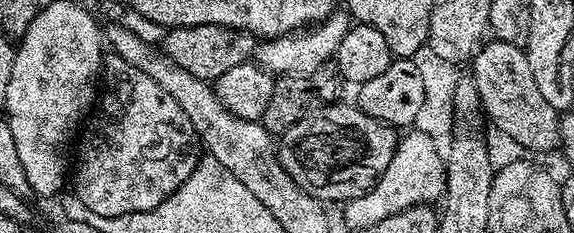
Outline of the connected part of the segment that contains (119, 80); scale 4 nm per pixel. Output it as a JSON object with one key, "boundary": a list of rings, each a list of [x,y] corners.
{"boundary":[[[112,51],[104,57],[104,85],[105,81],[106,90],[100,93],[102,110],[95,115],[90,126],[85,126],[86,134],[76,145],[76,156],[72,161],[73,196],[78,197],[88,211],[96,211],[96,215],[105,217],[152,211],[168,200],[198,168],[200,142],[192,127],[192,119],[184,115],[180,103],[176,103],[156,79],[148,79],[144,71],[136,71],[132,63],[124,63],[124,59]]]}

